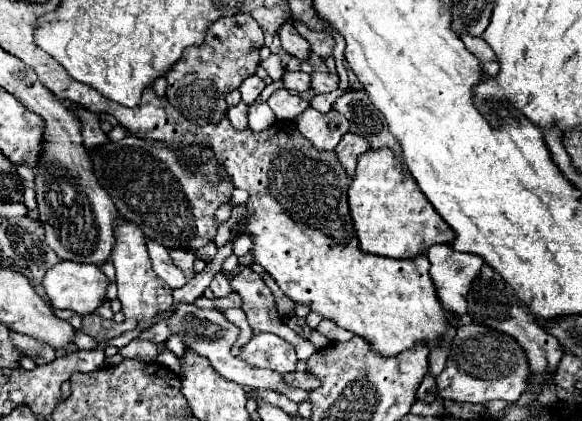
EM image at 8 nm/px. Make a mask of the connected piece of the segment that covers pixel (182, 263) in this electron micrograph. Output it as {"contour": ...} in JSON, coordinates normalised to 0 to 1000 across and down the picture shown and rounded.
{"contour":[[[290,596],[294,601],[294,615],[297,625],[318,648],[318,663],[328,667],[338,648],[332,639],[332,625],[335,625],[335,601],[332,596]]]}

